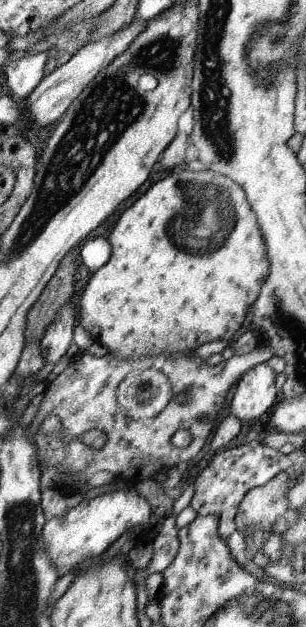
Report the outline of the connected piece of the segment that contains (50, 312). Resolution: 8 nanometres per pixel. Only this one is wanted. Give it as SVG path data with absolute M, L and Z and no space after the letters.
M67 253L53 277L47 282L43 293L33 304L27 314L24 341L29 343L31 339L41 341L47 327L53 323L57 317L59 309L65 307L65 303L71 301L73 297L73 281L75 281L75 253Z

